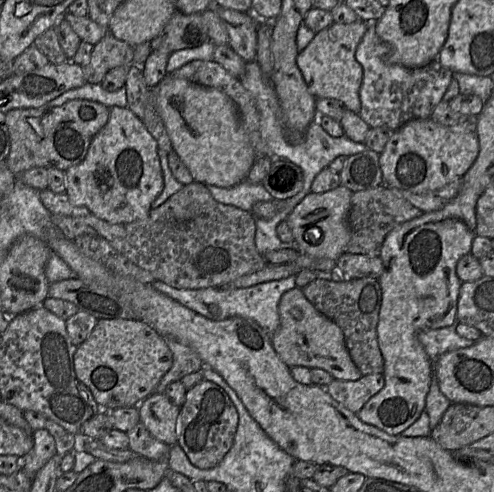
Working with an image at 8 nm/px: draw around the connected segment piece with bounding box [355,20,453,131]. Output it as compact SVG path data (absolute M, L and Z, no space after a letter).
M378 20L365 21L367 30L355 51L355 58L363 68L359 90L359 116L370 127L387 127L396 131L410 120L430 117L453 79L453 72L442 66L437 59L417 68L387 64L385 58L390 52L390 47L377 36L376 21Z

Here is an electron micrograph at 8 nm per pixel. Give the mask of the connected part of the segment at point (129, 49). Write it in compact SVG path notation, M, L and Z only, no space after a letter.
M108 33L94 45L88 63L80 66L87 82L100 84L110 70L132 64L133 55L134 46Z

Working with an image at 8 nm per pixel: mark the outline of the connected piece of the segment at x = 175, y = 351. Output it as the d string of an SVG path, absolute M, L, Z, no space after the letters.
M165 338L173 355L173 364L167 373L161 378L154 393L164 393L165 388L182 377L201 370L204 365L200 356L189 346L172 338Z

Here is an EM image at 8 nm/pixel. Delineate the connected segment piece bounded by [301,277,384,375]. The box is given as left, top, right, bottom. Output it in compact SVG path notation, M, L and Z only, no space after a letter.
M363 277L335 282L316 278L301 288L314 307L333 320L343 331L349 354L363 375L383 374L384 359L379 348L377 325L382 303L382 290L376 278Z

